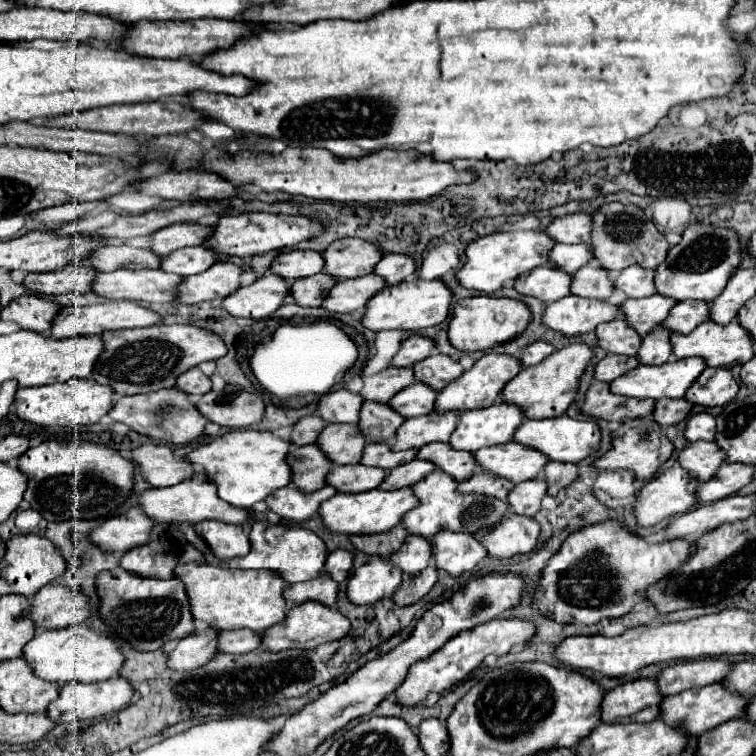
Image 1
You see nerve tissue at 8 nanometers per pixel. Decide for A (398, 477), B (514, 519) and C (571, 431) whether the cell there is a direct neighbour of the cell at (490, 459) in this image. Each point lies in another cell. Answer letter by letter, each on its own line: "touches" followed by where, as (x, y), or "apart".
A: apart
B: apart
C: touches (534, 448)

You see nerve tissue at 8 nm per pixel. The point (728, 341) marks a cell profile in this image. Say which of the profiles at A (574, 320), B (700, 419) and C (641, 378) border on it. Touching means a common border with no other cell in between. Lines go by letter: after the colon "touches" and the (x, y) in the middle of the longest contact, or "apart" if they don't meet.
A: apart
B: apart
C: touches (692, 356)

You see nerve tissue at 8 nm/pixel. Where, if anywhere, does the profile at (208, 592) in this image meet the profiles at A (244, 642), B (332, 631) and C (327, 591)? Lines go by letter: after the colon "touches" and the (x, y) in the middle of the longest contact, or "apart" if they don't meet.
A: touches (241, 628)
B: touches (280, 621)
C: touches (285, 596)

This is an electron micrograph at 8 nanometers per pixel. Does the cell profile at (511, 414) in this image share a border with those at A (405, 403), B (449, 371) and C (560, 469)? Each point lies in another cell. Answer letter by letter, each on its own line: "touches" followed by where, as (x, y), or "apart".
A: apart
B: apart
C: apart

